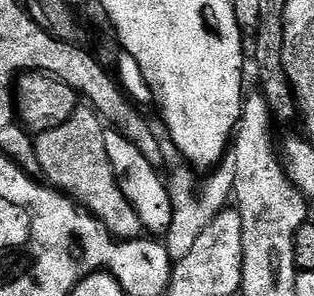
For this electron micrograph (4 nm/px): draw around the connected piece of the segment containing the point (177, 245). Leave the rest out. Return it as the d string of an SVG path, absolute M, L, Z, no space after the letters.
M182 156L176 159L175 166L169 167L167 172L165 170L167 190L172 200L172 222L165 233L165 245L172 252L182 252L193 248L197 236L201 236L207 225L228 205L235 185L235 160L231 156L224 157L199 186L199 178L195 175L198 174L196 167Z

